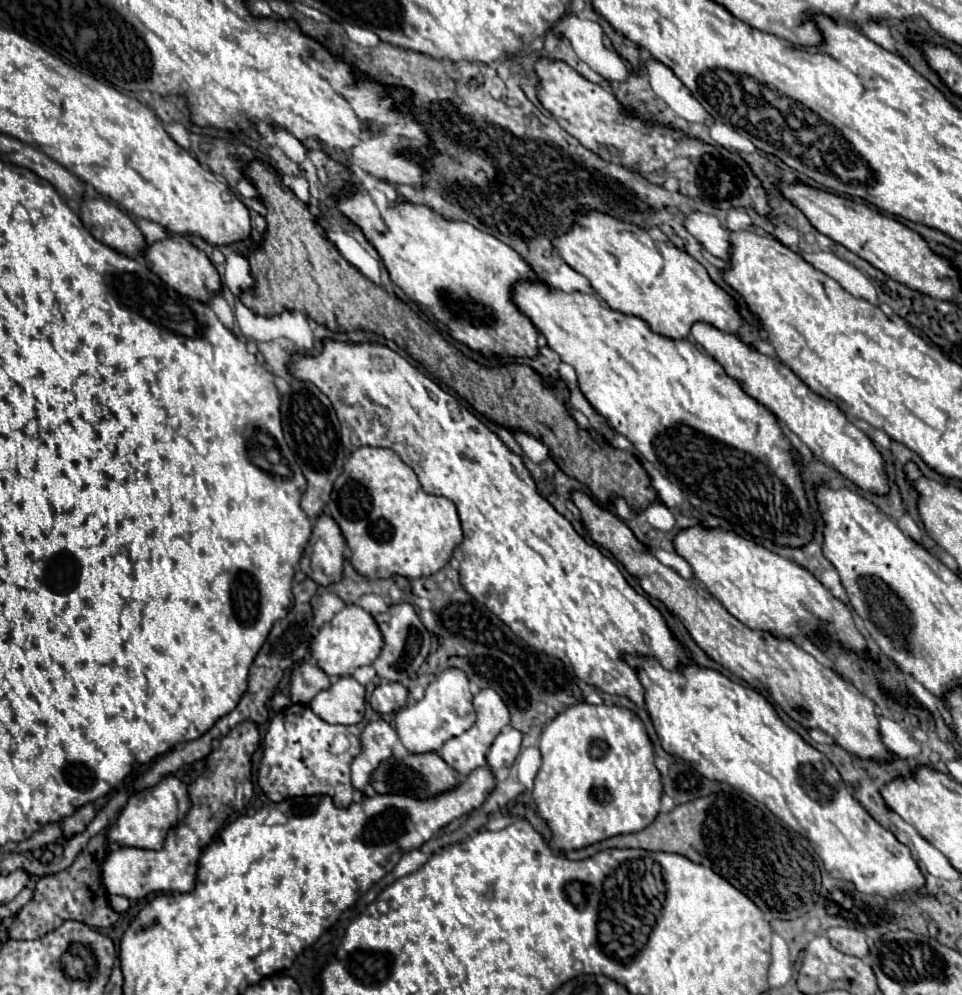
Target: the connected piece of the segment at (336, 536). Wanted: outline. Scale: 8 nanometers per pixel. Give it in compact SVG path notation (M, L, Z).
M321 514L301 558L301 570L319 586L331 586L339 582L343 578L345 546L345 538L335 520L327 514Z

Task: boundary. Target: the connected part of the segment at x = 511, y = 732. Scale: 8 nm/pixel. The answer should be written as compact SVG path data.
M513 726L503 728L503 732L495 738L487 754L487 764L491 766L491 770L497 770L501 766L511 766L515 762L521 748L521 738L523 734Z

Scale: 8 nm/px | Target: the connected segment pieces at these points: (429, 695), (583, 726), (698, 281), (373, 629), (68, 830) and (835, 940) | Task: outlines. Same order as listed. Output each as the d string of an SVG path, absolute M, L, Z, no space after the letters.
M457 668L445 670L427 686L423 700L405 706L395 714L399 740L413 754L437 752L449 738L461 736L463 732L467 732L467 728L471 728L471 724L475 724L475 710L471 700L473 696L469 692L467 676Z
M581 702L559 712L557 718L545 726L539 742L543 764L535 778L533 800L539 816L553 832L549 846L555 854L561 850L579 850L611 836L639 832L655 820L661 806L661 776L655 768L651 740L639 716L621 706L591 706L593 704Z
M595 210L575 212L575 222L569 232L555 236L551 242L559 256L591 282L593 290L609 308L643 318L653 332L669 338L687 338L691 324L701 320L719 330L739 334L743 342L753 344L757 332L737 314L733 298L729 298L685 250L657 242L641 228Z
M347 604L335 618L321 626L319 634L311 644L311 654L317 660L319 668L327 676L351 676L357 668L373 664L375 656L379 656L379 648L383 648L383 636L373 616L355 604Z
M91 804L81 806L73 816L69 816L67 820L61 822L63 836L65 836L65 838L71 838L71 836L83 832L83 830L87 828L87 824L89 824L93 818L95 818L95 810L93 810L93 806L91 806Z
M829 928L827 936L829 936L831 944L837 950L841 950L843 954L865 958L867 952L869 952L869 944L867 944L865 932L861 932L857 928Z

